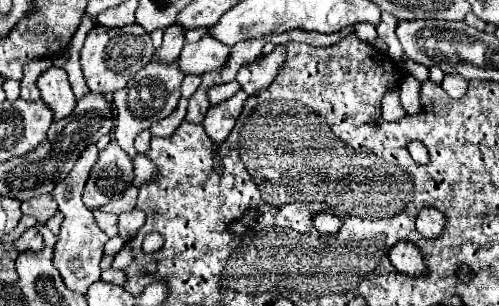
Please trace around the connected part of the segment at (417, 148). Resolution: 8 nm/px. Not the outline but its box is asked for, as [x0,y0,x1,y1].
[408,142,430,164]

